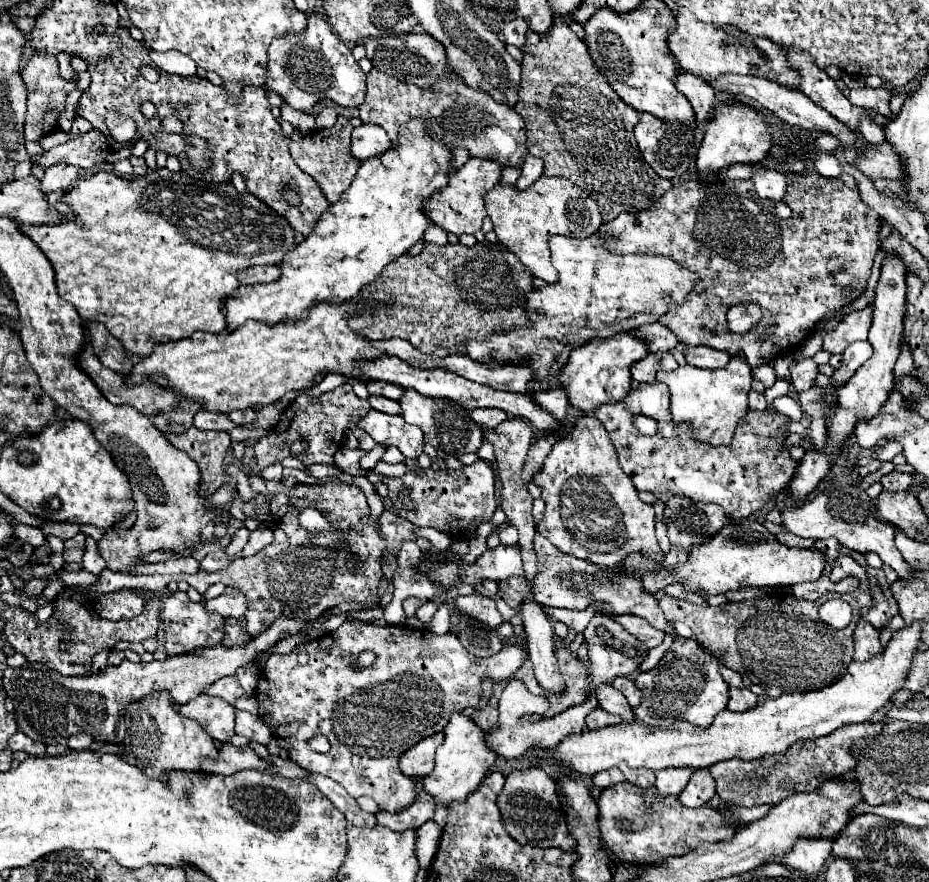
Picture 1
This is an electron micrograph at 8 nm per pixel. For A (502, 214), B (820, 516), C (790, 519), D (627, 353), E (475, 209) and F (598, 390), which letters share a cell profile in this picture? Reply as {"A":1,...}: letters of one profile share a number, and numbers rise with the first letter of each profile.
{"A":1,"B":2,"C":2,"D":3,"E":4,"F":3}

